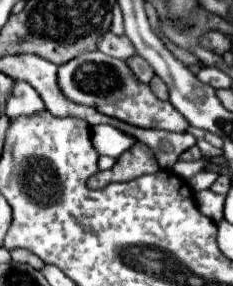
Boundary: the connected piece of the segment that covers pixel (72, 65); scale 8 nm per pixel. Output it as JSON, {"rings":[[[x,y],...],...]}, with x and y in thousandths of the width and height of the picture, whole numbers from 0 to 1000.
{"rings":[[[365,182],[288,224],[253,231],[245,252],[253,315],[279,343],[322,364],[416,378],[433,399],[545,427],[597,448],[682,448],[725,462],[803,462],[803,420],[734,371],[734,357],[682,350],[648,308],[588,280],[545,217],[502,203],[451,203],[433,182]]]}

